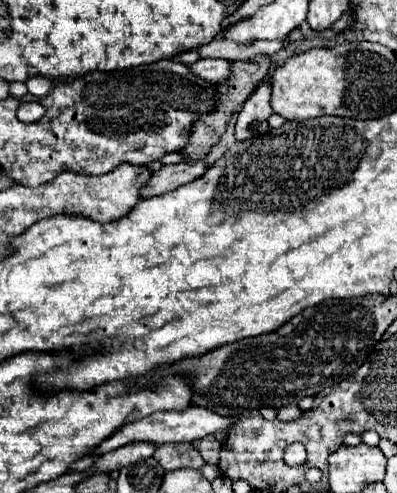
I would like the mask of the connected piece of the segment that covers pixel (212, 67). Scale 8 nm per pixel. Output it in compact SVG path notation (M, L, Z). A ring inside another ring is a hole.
M206 58L206 60L198 60L190 66L190 70L208 80L208 82L222 82L224 78L228 78L228 74L232 74L232 62L224 60L224 58Z

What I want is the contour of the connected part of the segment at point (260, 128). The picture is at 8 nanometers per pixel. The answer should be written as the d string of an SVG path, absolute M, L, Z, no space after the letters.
M264 80L244 102L244 106L236 118L236 138L238 140L250 140L250 138L262 136L270 130L270 126L268 126L268 118L272 116L270 90L272 90L272 84L268 80Z

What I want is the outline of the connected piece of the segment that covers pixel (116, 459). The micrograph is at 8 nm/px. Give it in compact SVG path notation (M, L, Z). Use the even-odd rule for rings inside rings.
M132 442L132 444L120 446L118 450L112 450L104 456L100 456L100 460L96 462L96 468L104 470L104 472L112 472L112 470L124 468L128 464L134 464L138 460L150 458L156 452L156 448L158 448L158 444L152 444L152 442Z

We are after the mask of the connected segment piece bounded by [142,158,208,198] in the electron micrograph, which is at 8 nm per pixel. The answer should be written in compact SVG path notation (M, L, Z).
M200 158L200 162L180 162L180 164L168 164L162 166L154 176L150 178L148 186L144 186L142 196L158 196L164 192L170 192L182 184L188 184L196 178L200 178L206 172L206 158Z

